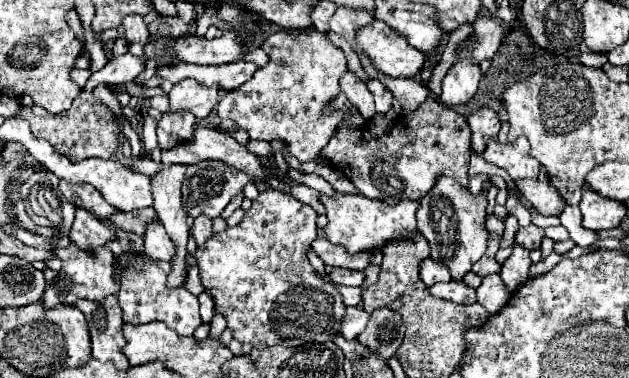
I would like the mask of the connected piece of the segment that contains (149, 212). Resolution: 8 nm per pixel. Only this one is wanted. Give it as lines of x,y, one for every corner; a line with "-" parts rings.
146,207
146,209
138,209
134,213
122,213
118,211
114,217
112,217
112,223
126,231
126,233
136,233
136,235
144,235
144,225
146,221
156,221
156,215
154,215
154,209
152,207

